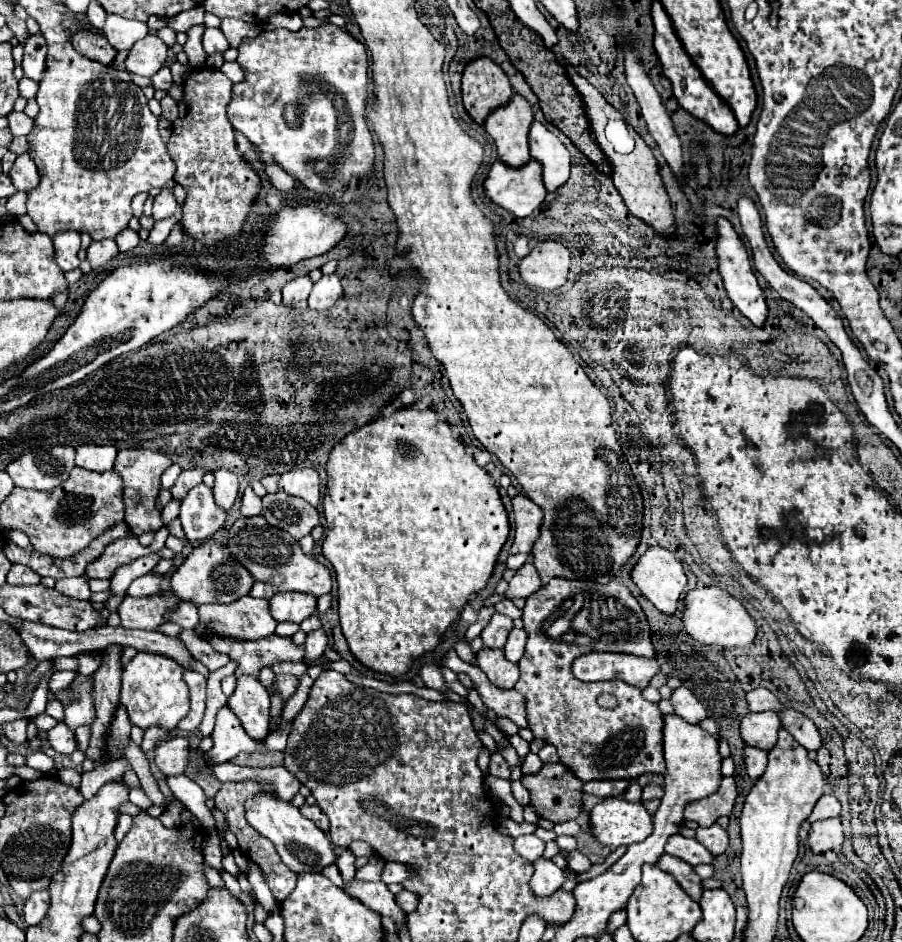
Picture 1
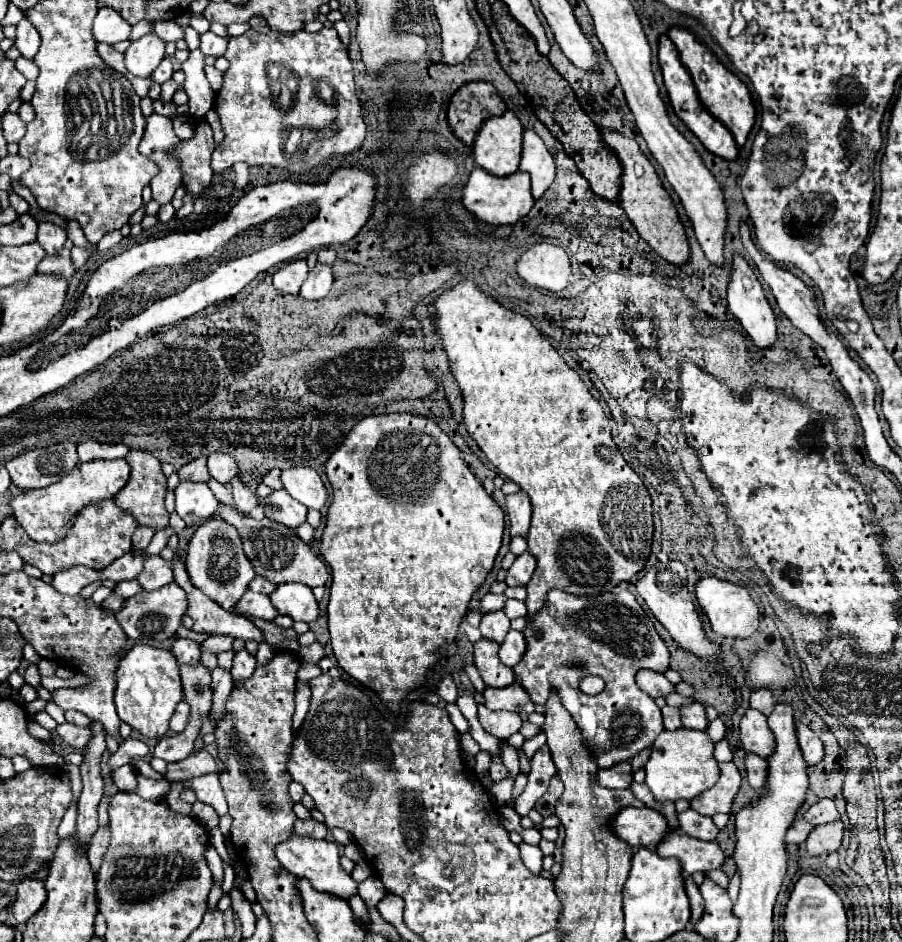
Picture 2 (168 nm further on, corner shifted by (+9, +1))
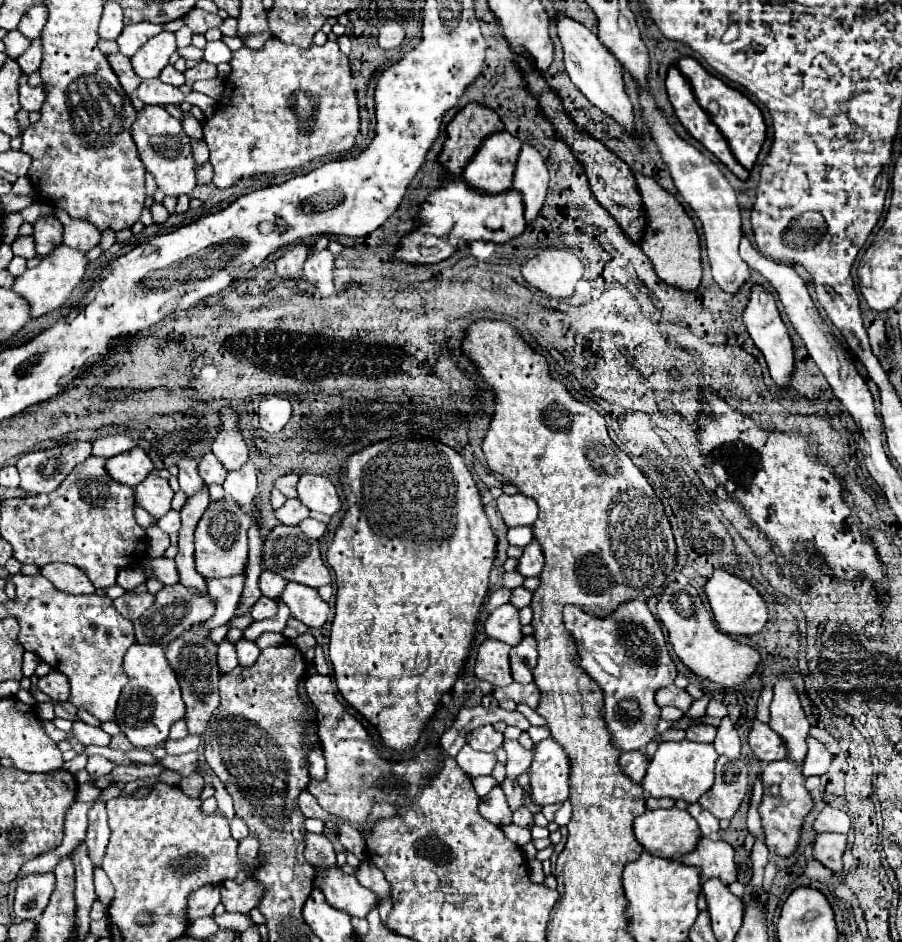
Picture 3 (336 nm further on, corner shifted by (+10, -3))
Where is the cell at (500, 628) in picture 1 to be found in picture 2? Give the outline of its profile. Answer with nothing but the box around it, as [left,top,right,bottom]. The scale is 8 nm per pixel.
[479,610,511,644]

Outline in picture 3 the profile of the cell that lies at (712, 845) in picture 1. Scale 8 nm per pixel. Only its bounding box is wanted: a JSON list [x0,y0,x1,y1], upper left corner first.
[688,804,720,838]

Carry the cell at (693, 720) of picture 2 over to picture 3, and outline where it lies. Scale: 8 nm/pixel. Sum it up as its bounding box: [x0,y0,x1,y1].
[686,724,716,742]

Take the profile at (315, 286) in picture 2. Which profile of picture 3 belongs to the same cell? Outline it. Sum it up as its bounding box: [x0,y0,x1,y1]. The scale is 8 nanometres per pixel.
[304,250,334,296]

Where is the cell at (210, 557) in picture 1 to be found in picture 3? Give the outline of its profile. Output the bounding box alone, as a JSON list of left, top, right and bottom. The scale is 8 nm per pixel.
[194,500,252,580]

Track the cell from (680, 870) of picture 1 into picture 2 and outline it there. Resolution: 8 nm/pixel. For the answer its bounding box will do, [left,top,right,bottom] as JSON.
[685,876,703,924]

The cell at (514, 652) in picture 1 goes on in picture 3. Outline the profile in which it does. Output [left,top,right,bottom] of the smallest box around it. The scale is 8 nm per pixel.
[510,636,538,684]

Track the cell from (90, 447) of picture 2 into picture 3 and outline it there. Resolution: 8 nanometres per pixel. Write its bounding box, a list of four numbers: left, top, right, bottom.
[92,434,136,458]

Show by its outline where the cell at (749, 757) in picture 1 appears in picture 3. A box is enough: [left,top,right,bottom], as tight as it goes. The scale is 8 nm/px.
[760,760,812,856]

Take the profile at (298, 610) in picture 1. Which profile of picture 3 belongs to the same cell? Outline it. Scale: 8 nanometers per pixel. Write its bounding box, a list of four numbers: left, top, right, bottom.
[280,582,328,628]

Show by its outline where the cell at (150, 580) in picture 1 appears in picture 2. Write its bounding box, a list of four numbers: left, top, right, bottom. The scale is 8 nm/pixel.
[137,550,173,590]

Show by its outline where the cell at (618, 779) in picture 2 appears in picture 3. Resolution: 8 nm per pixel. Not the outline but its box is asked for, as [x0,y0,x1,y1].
[618,752,648,784]

